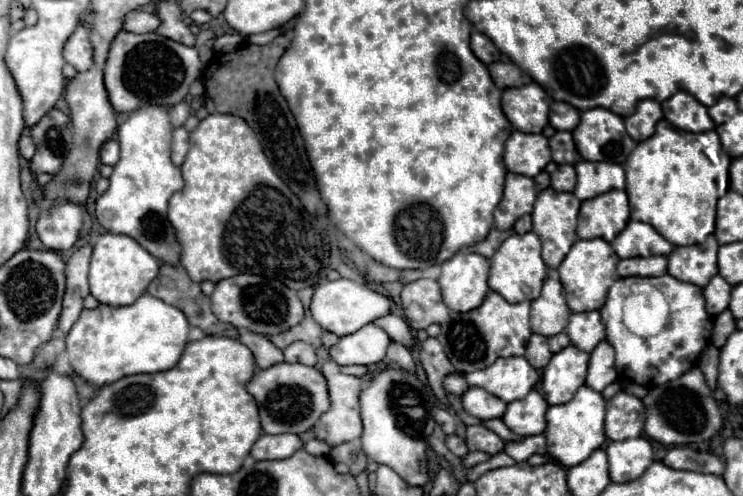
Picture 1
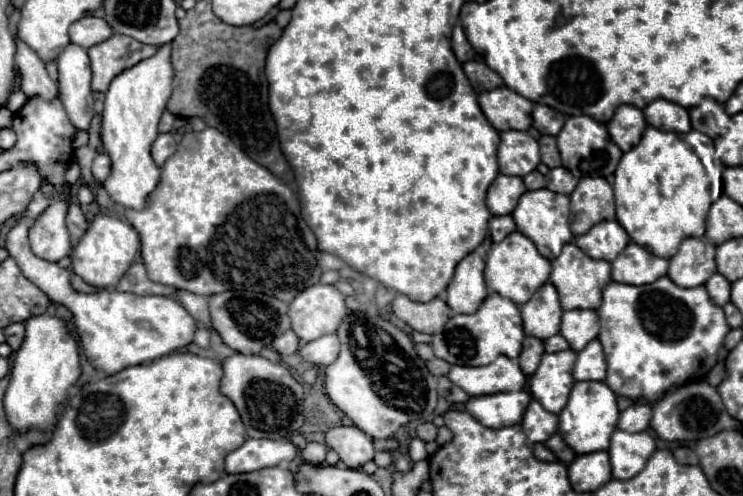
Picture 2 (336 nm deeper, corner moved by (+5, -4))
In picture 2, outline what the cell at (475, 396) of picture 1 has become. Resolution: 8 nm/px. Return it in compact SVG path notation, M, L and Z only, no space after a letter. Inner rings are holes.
M524 390L500 392L494 396L474 396L464 404L464 408L472 418L488 428L504 428L510 424L520 424L522 412L531 400L532 396Z

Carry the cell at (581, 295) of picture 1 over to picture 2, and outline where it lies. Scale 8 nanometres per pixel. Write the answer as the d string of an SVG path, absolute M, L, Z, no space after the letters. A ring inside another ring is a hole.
M568 242L562 248L562 254L552 260L550 282L556 286L558 296L560 296L560 306L564 310L574 310L574 308L596 310L602 300L602 288L610 282L610 262L594 260L586 256L574 242Z

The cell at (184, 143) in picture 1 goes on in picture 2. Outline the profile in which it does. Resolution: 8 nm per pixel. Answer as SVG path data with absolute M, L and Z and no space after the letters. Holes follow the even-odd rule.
M160 134L152 144L152 158L158 166L162 166L176 152L176 140L172 134Z

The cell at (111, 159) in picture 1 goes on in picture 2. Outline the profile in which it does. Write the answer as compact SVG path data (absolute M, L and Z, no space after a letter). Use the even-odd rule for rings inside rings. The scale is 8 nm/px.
M98 154L98 156L94 158L94 162L92 162L92 174L94 174L100 182L104 182L104 180L108 178L108 174L110 174L110 158L108 158L106 154Z

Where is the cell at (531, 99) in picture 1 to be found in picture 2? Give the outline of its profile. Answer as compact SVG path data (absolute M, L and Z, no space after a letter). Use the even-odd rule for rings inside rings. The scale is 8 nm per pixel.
M506 86L494 88L490 92L482 92L478 96L478 102L482 112L498 132L504 130L526 132L532 126L534 104Z

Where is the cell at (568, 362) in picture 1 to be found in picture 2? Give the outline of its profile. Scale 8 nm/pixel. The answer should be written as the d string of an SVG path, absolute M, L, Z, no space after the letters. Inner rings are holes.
M574 350L544 354L538 370L532 374L530 392L548 412L558 414L566 406L570 388L574 384L574 360Z

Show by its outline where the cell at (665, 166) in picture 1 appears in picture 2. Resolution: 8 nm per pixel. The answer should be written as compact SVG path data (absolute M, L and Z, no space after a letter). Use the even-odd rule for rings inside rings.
M652 126L646 128L638 146L626 152L614 172L614 196L616 196L616 218L626 228L628 236L644 246L648 252L654 252L662 258L672 258L678 252L678 244L686 236L704 236L706 230L706 214L710 204L718 200L723 193L722 172L724 166L714 155L714 141L702 132L688 132L688 134L664 132Z

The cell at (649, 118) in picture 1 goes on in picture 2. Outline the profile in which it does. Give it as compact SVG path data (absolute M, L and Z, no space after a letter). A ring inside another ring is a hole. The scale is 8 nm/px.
M636 106L618 108L614 118L608 122L610 138L622 148L622 152L634 148L640 142L644 130L646 130L646 120L642 110Z

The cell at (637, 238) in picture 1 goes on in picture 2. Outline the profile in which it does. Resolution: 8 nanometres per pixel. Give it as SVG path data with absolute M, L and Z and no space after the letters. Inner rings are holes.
M602 222L574 240L590 258L612 262L630 242L626 230L618 222Z

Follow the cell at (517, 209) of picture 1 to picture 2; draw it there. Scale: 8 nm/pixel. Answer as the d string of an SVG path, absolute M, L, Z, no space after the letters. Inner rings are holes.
M498 174L496 180L490 184L488 196L486 196L486 204L492 212L492 216L510 214L518 206L518 200L524 192L526 192L526 186L524 186L522 178Z

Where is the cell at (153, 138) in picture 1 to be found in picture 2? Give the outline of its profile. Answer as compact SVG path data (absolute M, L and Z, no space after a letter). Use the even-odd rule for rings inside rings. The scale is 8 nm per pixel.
M170 44L160 46L150 60L142 60L142 64L118 74L106 92L100 136L104 150L112 160L112 172L102 186L110 200L124 210L146 208L150 194L160 184L160 168L154 164L150 148L158 136L158 122L166 110L166 100L172 94L170 50Z

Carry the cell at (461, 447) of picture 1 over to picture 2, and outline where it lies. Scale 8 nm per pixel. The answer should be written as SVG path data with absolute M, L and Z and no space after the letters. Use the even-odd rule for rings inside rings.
M428 422L428 424L420 424L420 426L418 426L418 436L420 436L424 442L436 440L436 436L438 436L438 428L436 428L432 422Z

